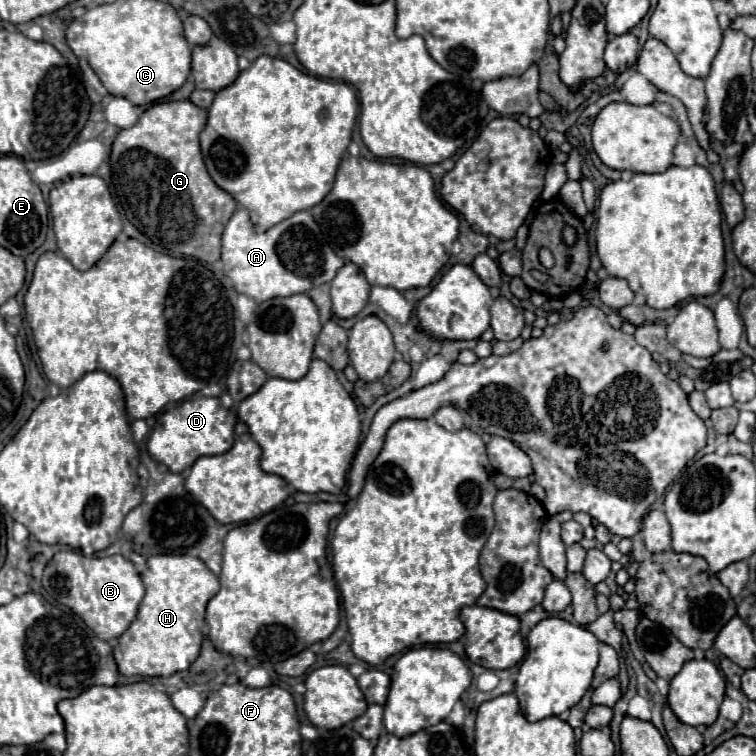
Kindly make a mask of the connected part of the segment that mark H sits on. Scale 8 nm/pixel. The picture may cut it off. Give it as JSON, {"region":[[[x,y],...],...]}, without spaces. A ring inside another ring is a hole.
{"region":[[[153,555],[147,561],[147,569],[141,573],[141,579],[145,585],[145,597],[137,619],[119,637],[119,645],[115,647],[119,673],[169,677],[177,671],[189,669],[199,657],[205,629],[205,607],[219,591],[219,579],[201,559],[191,555]]]}

